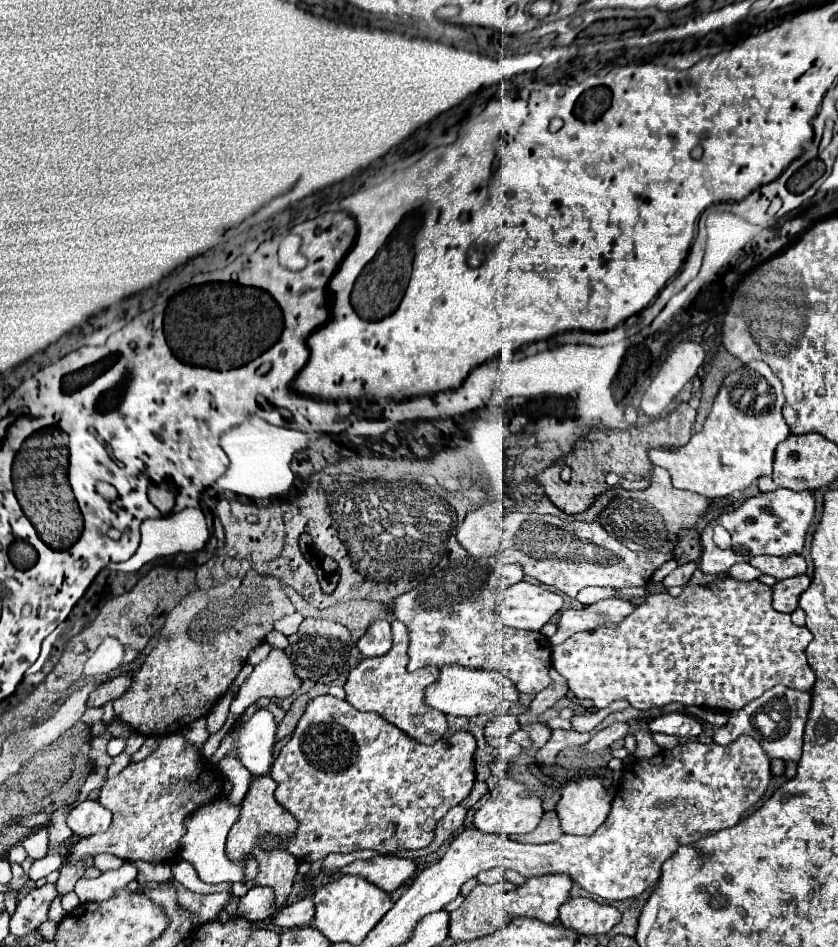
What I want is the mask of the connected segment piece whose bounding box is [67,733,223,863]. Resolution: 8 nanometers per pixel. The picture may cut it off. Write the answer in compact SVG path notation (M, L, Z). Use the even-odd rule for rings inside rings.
M167 735L157 751L147 759L131 763L119 775L105 781L99 801L113 813L113 823L105 833L77 839L67 853L67 863L77 863L87 855L93 857L97 853L111 853L125 861L175 861L179 853L179 839L185 833L185 817L221 795L223 781L213 773L211 765L203 761L201 749L189 745L183 735Z

